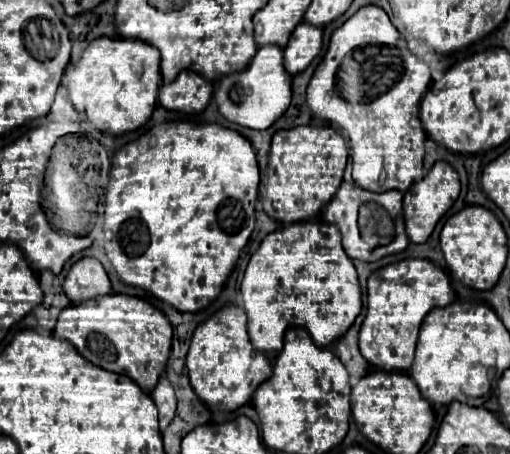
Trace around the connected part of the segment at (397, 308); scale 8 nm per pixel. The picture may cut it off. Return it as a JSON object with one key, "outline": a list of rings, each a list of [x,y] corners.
{"outline":[[[407,258],[397,264],[383,266],[369,276],[367,284],[367,316],[359,332],[359,349],[367,362],[387,372],[409,370],[413,364],[419,326],[431,308],[453,302],[449,276],[431,260]]]}

